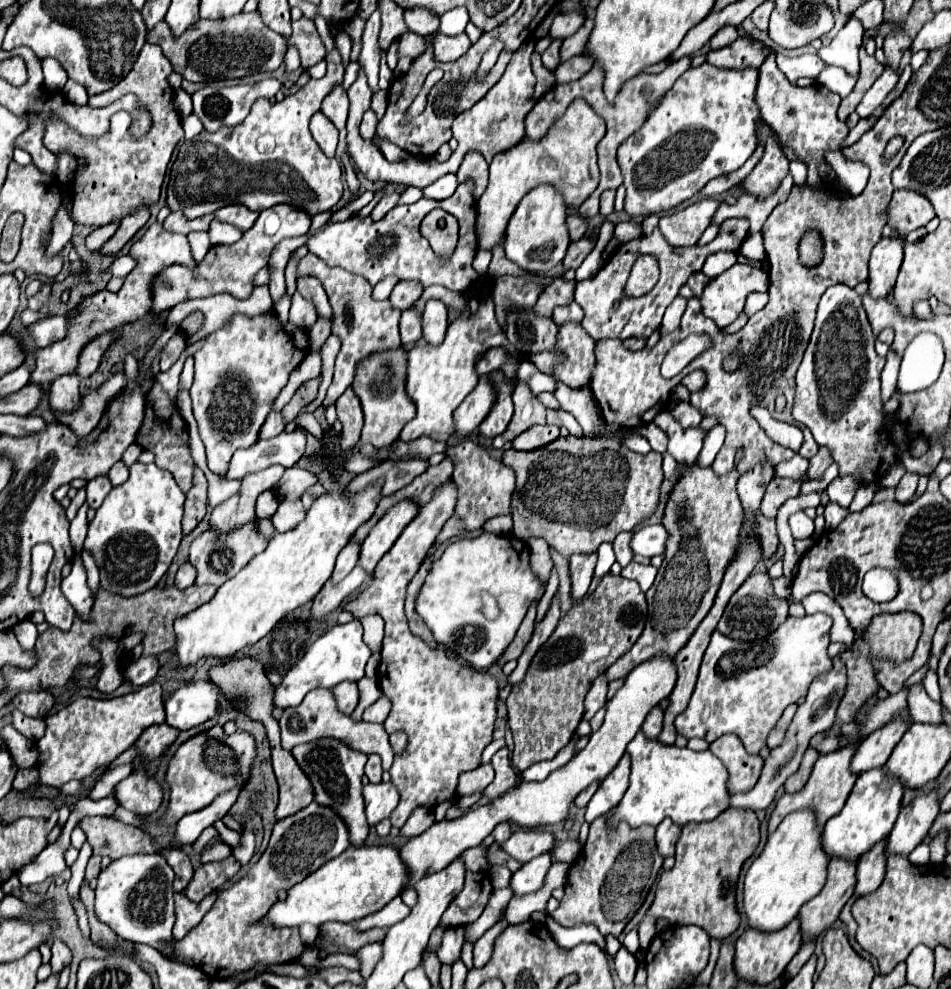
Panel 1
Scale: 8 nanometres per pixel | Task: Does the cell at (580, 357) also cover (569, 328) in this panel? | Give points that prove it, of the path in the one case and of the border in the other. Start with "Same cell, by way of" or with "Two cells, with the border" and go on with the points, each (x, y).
Same cell, by way of (578, 346)

